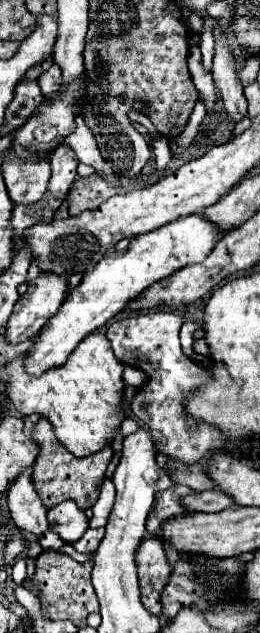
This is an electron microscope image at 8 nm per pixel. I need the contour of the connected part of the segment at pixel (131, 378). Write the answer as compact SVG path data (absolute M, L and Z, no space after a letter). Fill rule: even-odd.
M126 366L126 370L124 370L124 382L126 382L126 384L139 388L146 380L147 377L142 370L139 368L132 368L132 366Z

